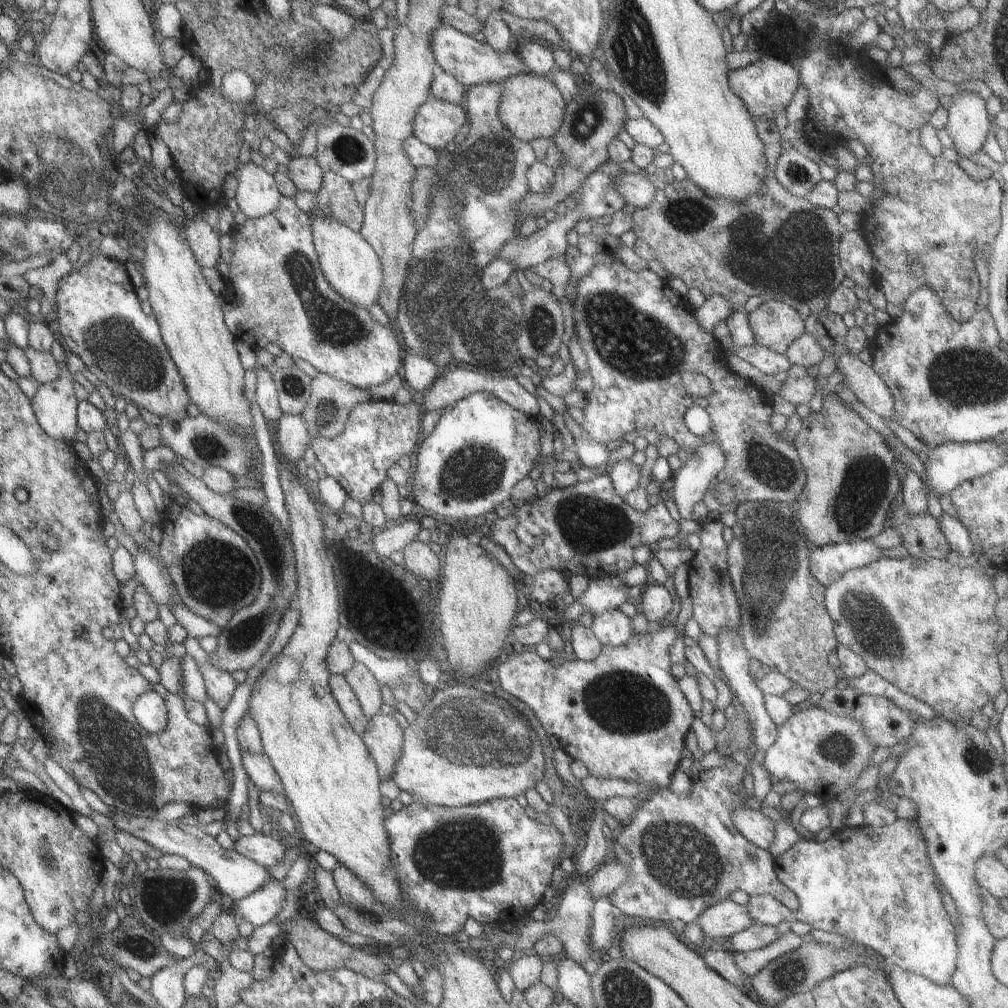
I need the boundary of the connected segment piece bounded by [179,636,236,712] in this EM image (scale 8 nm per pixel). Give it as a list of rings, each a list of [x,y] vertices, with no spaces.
[[[181,636],[179,639],[185,647],[185,652],[195,662],[201,689],[206,692],[206,696],[211,698],[219,707],[219,710],[223,712],[229,704],[231,694],[236,686],[231,678],[231,673],[223,672],[223,670],[211,666],[209,656],[199,647],[199,638]]]

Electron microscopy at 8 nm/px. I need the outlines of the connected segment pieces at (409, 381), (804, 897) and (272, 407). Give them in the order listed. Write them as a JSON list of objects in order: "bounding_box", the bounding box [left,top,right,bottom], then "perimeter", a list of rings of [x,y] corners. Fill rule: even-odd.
[{"bounding_box":[401,352,437,392],"perimeter":[[[405,352],[401,361],[401,374],[404,383],[413,391],[425,392],[436,380],[437,368],[425,356]]]},{"bounding_box":[745,818,957,984],"perimeter":[[[896,818],[882,826],[842,826],[833,831],[825,842],[800,838],[787,850],[773,857],[773,870],[777,882],[785,886],[797,898],[798,906],[789,910],[769,894],[749,897],[745,908],[751,922],[775,926],[781,920],[788,923],[801,921],[824,932],[833,932],[855,940],[883,958],[890,967],[897,966],[914,974],[929,978],[937,984],[950,984],[949,976],[955,968],[957,950],[954,927],[949,912],[941,900],[937,877],[929,863],[926,845],[916,820]]]},{"bounding_box":[254,363,281,430],"perimeter":[[[255,363],[255,398],[254,402],[261,411],[265,422],[272,430],[275,422],[281,418],[281,410],[277,406],[277,394],[271,380],[272,370]]]}]

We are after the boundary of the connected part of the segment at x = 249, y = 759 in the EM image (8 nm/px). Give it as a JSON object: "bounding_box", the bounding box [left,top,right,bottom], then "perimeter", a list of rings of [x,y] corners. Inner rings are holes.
{"bounding_box":[239,747,282,794],"perimeter":[[[239,747],[239,754],[243,770],[259,792],[271,790],[275,794],[282,794],[277,774],[273,771],[269,758],[263,752],[247,752]]]}

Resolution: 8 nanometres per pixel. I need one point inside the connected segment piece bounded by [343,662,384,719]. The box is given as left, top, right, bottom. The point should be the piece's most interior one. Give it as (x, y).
(365, 688)

